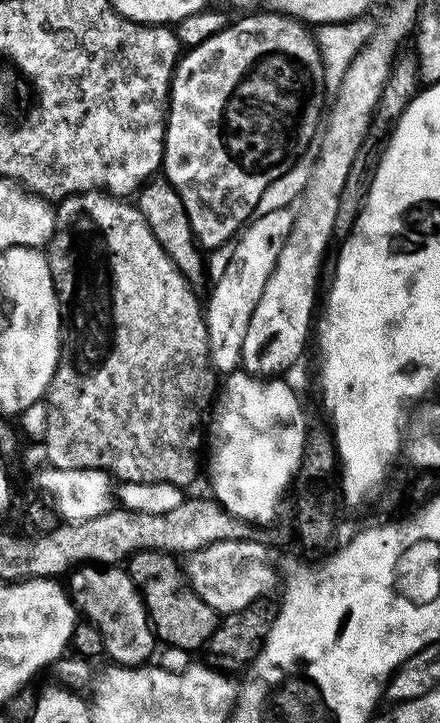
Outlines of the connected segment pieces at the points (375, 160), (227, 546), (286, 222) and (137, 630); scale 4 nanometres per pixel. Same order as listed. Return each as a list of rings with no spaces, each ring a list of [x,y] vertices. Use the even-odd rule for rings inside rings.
[[[400,56],[393,61],[392,72],[388,76],[387,84],[383,87],[382,94],[379,96],[376,112],[372,116],[372,124],[367,135],[364,136],[363,144],[359,146],[358,152],[354,156],[354,162],[350,164],[345,185],[342,186],[342,194],[339,195],[337,217],[334,218],[334,230],[332,231],[333,237],[337,241],[344,240],[352,232],[357,214],[360,213],[360,208],[368,193],[372,174],[383,155],[383,138],[416,94],[419,82],[419,65],[413,57],[403,58],[403,56]]]
[[[248,540],[216,541],[191,553],[184,564],[189,587],[219,615],[240,611],[257,599],[267,597],[276,586],[273,547]]]
[[[287,207],[255,217],[239,233],[232,248],[229,264],[222,276],[211,285],[212,297],[206,300],[205,324],[209,363],[217,373],[227,374],[239,367],[242,341],[249,326],[250,314],[254,314],[254,306],[258,306],[258,298],[262,298],[262,290],[266,290],[266,282],[278,262],[278,254],[292,229],[293,215],[293,209]]]
[[[80,566],[75,572],[75,599],[86,619],[102,634],[104,652],[112,659],[109,661],[120,666],[147,665],[151,661],[148,659],[151,658],[152,651],[158,647],[158,641],[152,624],[148,621],[144,600],[130,574],[120,566]]]

